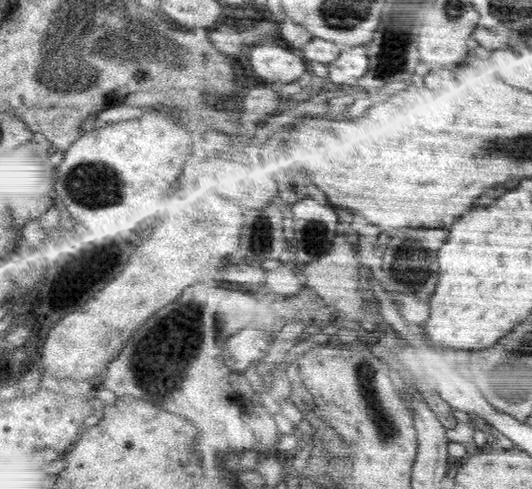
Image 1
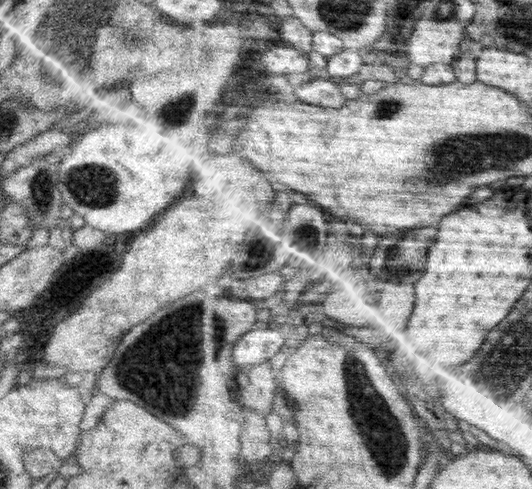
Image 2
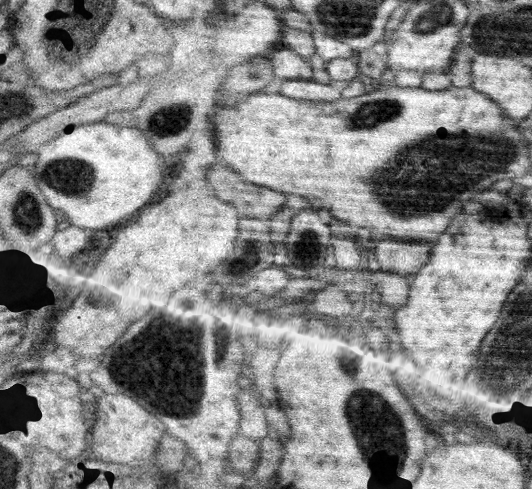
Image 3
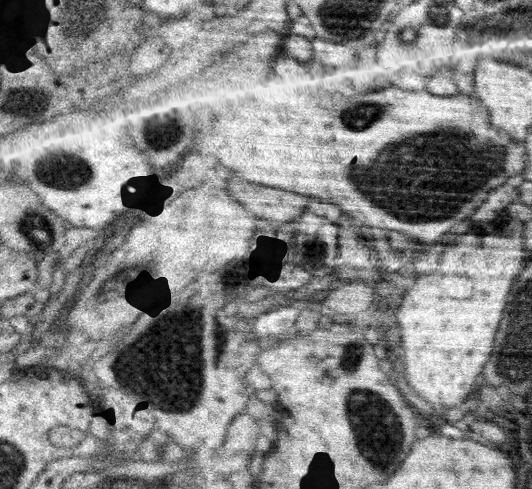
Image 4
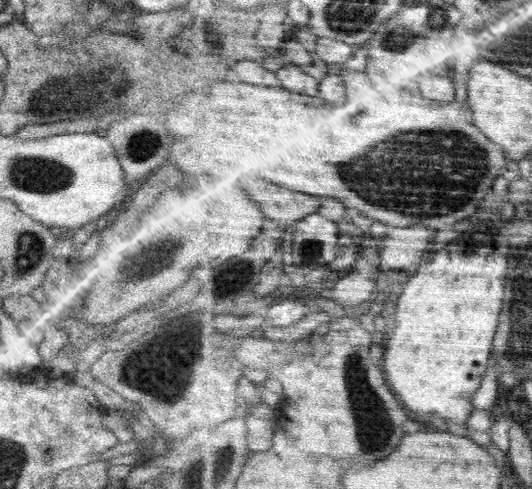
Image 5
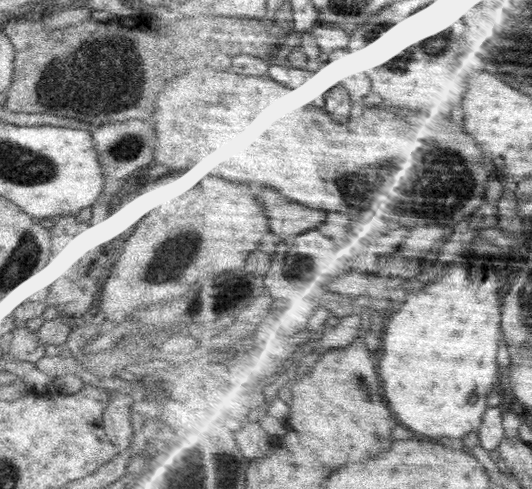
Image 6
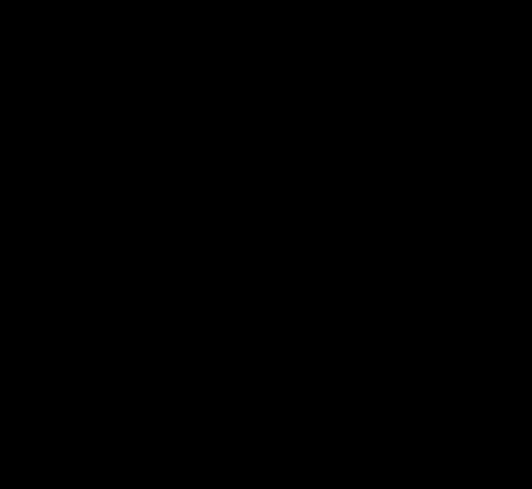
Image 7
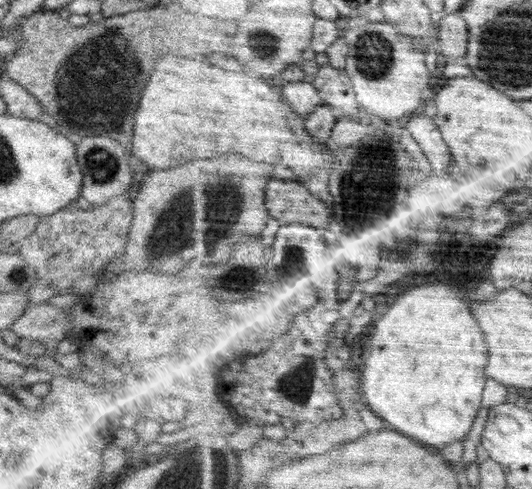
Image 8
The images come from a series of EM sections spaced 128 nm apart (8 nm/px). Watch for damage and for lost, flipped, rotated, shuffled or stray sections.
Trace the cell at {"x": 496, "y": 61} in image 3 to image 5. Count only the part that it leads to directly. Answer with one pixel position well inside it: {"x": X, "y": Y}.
{"x": 507, "y": 107}

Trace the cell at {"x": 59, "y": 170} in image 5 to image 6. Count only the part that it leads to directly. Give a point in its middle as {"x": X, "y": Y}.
{"x": 48, "y": 171}

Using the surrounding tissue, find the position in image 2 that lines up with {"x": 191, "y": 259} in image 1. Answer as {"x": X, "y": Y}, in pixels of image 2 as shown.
{"x": 191, "y": 266}

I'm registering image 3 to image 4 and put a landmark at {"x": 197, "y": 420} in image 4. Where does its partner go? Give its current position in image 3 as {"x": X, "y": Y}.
{"x": 197, "y": 422}

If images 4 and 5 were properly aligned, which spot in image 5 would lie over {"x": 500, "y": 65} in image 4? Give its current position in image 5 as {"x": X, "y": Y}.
{"x": 499, "y": 64}

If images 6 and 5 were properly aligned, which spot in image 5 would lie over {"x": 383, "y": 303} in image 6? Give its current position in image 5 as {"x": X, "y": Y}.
{"x": 381, "y": 297}

